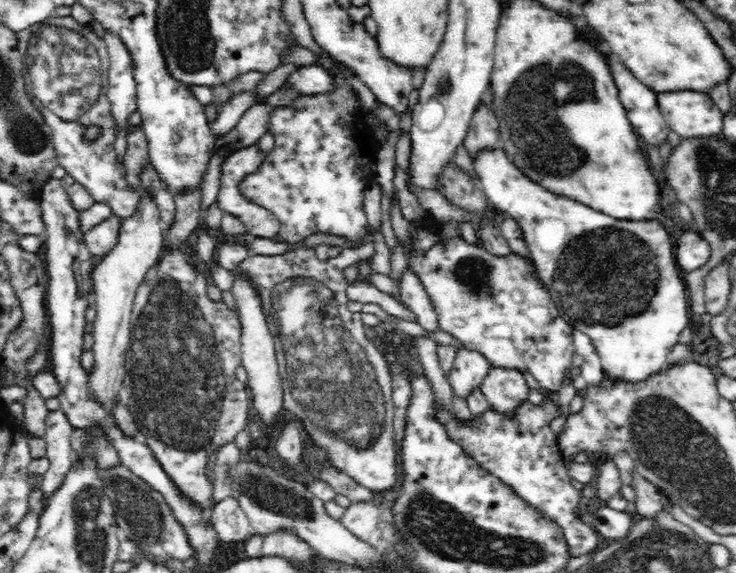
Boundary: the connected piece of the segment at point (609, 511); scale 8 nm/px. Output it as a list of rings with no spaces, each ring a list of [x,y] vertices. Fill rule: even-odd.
[[[601,504],[599,508],[596,508],[590,517],[590,523],[605,541],[624,538],[632,526],[630,516],[626,512],[610,508],[607,504]]]

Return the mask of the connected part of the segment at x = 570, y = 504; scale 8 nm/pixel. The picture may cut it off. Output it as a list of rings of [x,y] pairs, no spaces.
[[[435,398],[434,407],[434,417],[446,427],[450,438],[473,456],[484,470],[502,479],[522,499],[534,505],[544,517],[556,523],[570,514],[576,518],[580,494],[571,483],[557,436],[549,425],[563,413],[555,400],[544,399],[540,405],[525,401],[512,418],[491,408],[484,414],[474,415],[472,420],[458,419],[454,412],[445,412]]]

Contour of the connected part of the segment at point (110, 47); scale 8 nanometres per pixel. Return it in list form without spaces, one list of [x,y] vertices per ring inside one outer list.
[[[106,32],[103,37],[109,54],[108,99],[116,129],[130,130],[127,119],[137,110],[137,87],[134,79],[134,59],[125,41],[118,35]]]

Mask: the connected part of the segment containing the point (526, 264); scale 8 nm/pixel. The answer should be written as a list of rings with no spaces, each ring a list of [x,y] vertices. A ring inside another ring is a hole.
[[[458,234],[440,238],[434,246],[423,253],[416,249],[409,252],[408,266],[424,286],[437,316],[440,330],[452,334],[466,350],[476,350],[486,356],[491,368],[516,369],[530,372],[540,386],[556,393],[562,388],[566,372],[573,367],[575,353],[572,340],[573,325],[564,320],[556,303],[551,300],[544,282],[536,278],[534,261],[524,260],[518,254],[508,258],[491,253],[486,248],[468,244]]]

